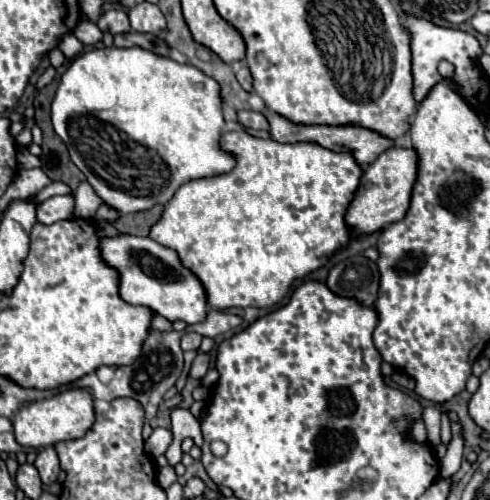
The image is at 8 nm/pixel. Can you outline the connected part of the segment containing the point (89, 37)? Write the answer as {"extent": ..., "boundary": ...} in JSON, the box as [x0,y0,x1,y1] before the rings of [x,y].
{"extent":[73,21,103,45],"boundary":[[[81,21],[81,23],[73,29],[73,33],[75,33],[75,37],[77,37],[83,45],[95,45],[95,43],[101,41],[101,37],[103,37],[101,29],[99,29],[95,23],[91,23],[91,21]]]}

